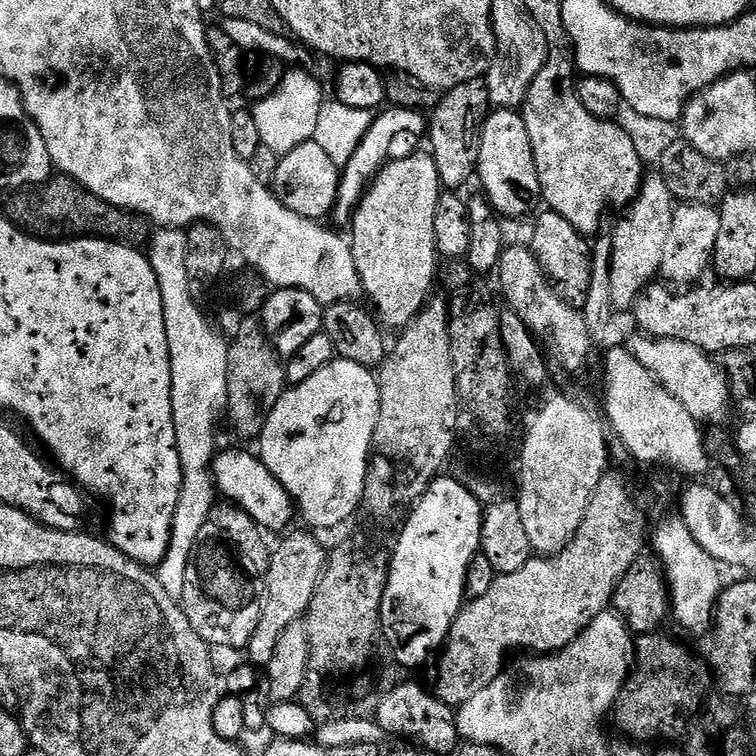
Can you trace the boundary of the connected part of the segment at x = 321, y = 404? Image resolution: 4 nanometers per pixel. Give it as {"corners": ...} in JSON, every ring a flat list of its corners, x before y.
{"corners":[[334,358,326,366,322,366,322,370,318,370,318,374,310,374,310,378,306,378,306,382,301,384,293,384,285,387,284,393,278,398,278,402,274,406,274,410,268,412,268,417,264,423,264,428,260,431,258,437,258,457,265,464,266,470,270,472,282,484,292,497,295,507,298,509,299,515,304,515,304,520,313,529,316,528,336,528,339,524,344,524,352,515,355,514,356,508,361,507,364,499,364,483,366,482,366,474,368,473,368,462,372,455,372,439,374,438,374,430,378,426,378,410,380,409,380,386,377,377,373,375,369,369,358,366,358,362,350,362,349,360,341,360]]}

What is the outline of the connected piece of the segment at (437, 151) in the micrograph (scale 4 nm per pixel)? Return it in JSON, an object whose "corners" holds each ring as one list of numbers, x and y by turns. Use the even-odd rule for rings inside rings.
{"corners":[[480,78,470,82,462,82,462,86,454,86,449,92,443,93,440,98,440,104,436,108,431,109,430,123,426,128,426,140,432,143,430,155,434,158,434,166,438,168,438,178,445,189,460,190,460,187,471,176,473,179,477,175,480,162,480,129,483,128,484,121,489,112,490,105,485,81]]}

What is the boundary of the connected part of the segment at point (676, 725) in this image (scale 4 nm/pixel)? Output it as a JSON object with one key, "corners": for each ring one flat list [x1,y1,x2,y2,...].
{"corners":[[657,630,655,632,641,632,639,635,635,637,634,640,634,663,631,665,628,679,624,681,623,688,620,689,620,697,616,699,614,705,614,717,616,716,616,724,621,728,622,731,625,732,627,739,632,742,644,742,642,740,656,740,661,736,664,739,664,742,672,742,672,740,677,736,677,738,683,737,685,733,687,733,694,717,701,711,700,707,704,704,704,699,708,696,708,691,711,690,712,684,714,688,714,676,710,671,707,664,704,663,703,659,699,655,693,654,691,656,690,653,687,652,686,649,683,648,682,645,679,644,676,640,671,640,668,636,663,636,663,631]]}

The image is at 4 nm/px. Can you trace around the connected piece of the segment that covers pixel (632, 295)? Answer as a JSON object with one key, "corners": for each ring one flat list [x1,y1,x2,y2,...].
{"corners":[[659,172,647,173,640,184,639,194,627,205,624,217,612,232,612,248,608,262,608,285,613,309,631,309,649,284,660,276,662,246,670,234,676,202,665,179]]}

